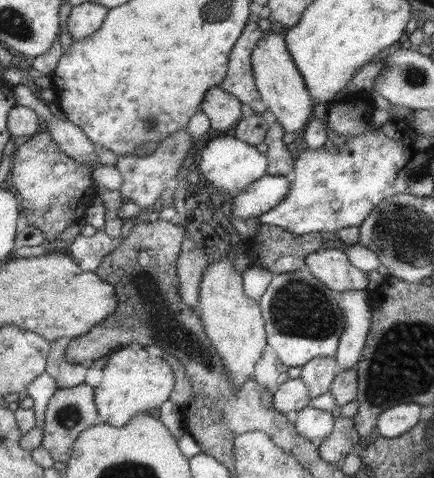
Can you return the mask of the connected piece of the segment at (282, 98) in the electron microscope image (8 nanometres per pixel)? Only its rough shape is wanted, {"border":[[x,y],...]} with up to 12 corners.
{"border":[[262,32],[250,62],[255,88],[284,133],[301,133],[314,104],[285,48]]}

